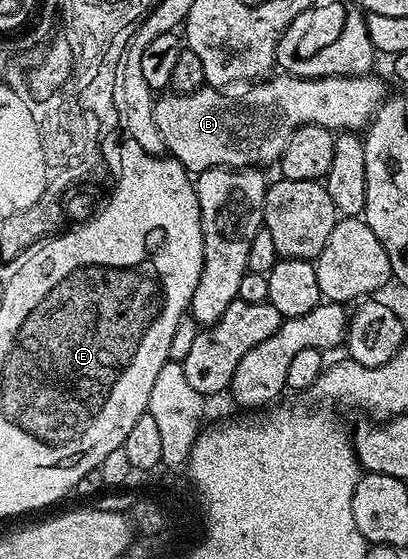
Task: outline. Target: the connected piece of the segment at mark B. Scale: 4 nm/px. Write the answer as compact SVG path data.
M279 72L235 95L215 88L190 90L188 94L167 92L156 97L153 120L166 153L192 175L218 166L233 170L267 168L270 162L278 163L298 126L323 126L332 132L362 131L379 111L384 97L382 84L371 77L294 78Z

